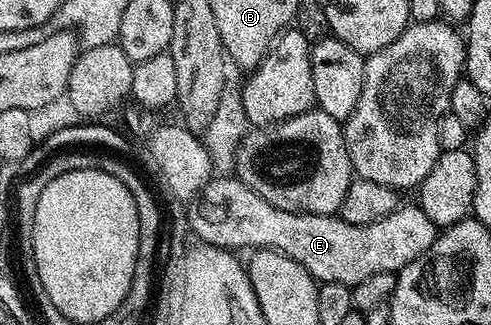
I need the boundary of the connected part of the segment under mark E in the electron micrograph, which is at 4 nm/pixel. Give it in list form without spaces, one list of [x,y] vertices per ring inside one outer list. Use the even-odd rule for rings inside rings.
[[[213,177],[204,186],[203,191],[196,196],[190,204],[191,209],[186,212],[190,230],[200,244],[208,247],[251,247],[250,249],[270,249],[279,254],[297,261],[297,265],[312,275],[319,283],[340,283],[353,288],[365,277],[373,277],[373,273],[385,273],[386,271],[400,272],[405,265],[409,265],[417,257],[428,254],[431,246],[437,238],[437,228],[429,217],[418,205],[400,205],[395,208],[389,217],[381,217],[381,221],[373,221],[373,225],[349,225],[338,214],[333,215],[302,215],[285,209],[277,209],[265,201],[249,185],[241,180],[228,177],[219,179]]]

